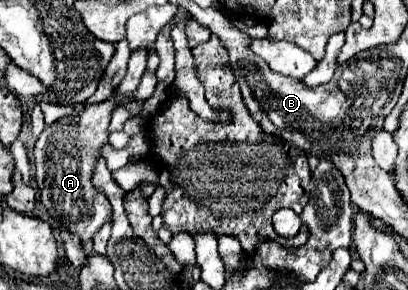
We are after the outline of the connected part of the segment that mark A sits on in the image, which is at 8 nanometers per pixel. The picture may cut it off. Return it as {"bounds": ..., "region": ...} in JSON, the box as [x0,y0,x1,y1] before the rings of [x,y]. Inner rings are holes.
{"bounds":[33,95,120,247],"region":[[[113,95],[101,103],[83,103],[83,113],[61,117],[53,125],[45,127],[33,151],[35,181],[41,191],[41,203],[47,207],[51,217],[59,223],[67,223],[67,229],[77,233],[85,247],[91,245],[91,235],[95,235],[103,223],[111,221],[111,205],[107,197],[93,187],[91,171],[99,159],[99,149],[107,143],[107,127],[120,99]]]}

